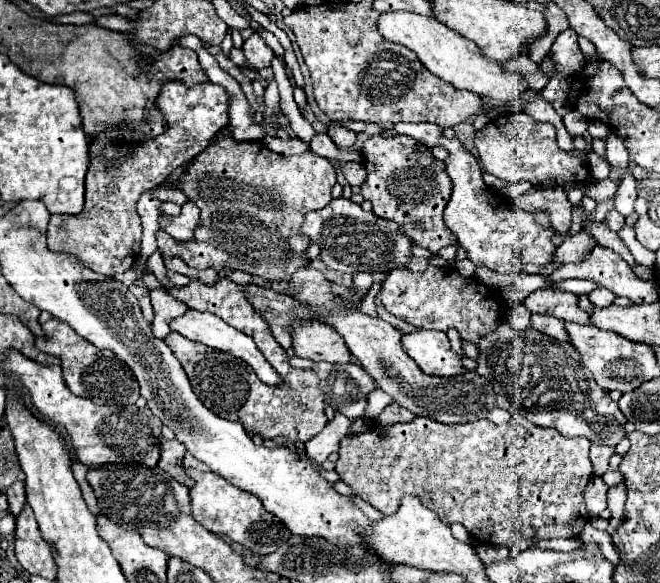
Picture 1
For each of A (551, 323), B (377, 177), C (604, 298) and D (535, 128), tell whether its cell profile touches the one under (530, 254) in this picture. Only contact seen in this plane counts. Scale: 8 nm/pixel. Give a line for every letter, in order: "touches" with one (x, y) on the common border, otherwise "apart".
A: apart
B: touches (447, 203)
C: apart
D: touches (480, 165)

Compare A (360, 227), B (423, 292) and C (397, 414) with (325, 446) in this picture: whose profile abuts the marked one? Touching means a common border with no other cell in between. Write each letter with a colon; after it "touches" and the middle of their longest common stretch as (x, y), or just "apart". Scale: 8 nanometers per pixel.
A: apart
B: apart
C: apart

